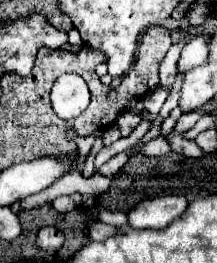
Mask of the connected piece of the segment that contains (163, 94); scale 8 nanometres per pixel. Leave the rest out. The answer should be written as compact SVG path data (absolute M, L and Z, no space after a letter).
M158 86L154 90L149 90L143 96L144 109L149 113L148 116L146 116L146 120L148 120L148 122L154 122L163 103L168 97L168 94L169 90L166 90L162 86Z

